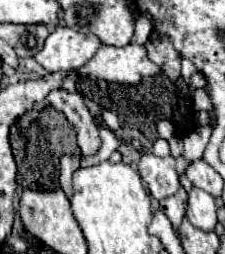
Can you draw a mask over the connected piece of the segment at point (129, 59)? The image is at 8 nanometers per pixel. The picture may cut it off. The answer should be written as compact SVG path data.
M129 43L125 47L103 45L97 55L77 73L91 79L105 79L109 83L137 85L141 79L157 75L161 65L149 61L145 45Z

